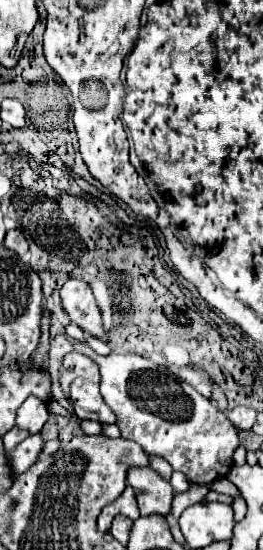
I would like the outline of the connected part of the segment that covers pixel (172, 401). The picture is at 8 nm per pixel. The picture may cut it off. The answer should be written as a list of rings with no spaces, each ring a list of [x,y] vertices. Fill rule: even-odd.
[[[71,341],[75,349],[91,357],[101,371],[101,395],[119,419],[121,437],[143,447],[147,455],[161,455],[173,471],[181,471],[189,483],[211,485],[233,467],[233,451],[239,447],[237,429],[207,397],[181,381],[167,367],[141,355],[97,355],[87,343]]]

